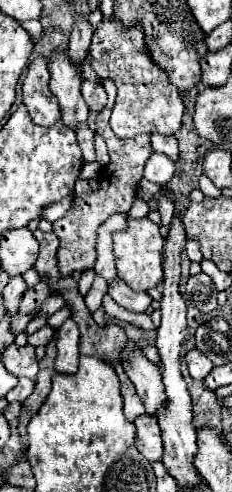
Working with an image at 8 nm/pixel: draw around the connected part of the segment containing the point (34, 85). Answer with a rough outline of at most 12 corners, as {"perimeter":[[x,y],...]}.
{"perimeter":[[46,57],[30,61],[22,103],[32,121],[50,127],[60,119],[48,89]]}

